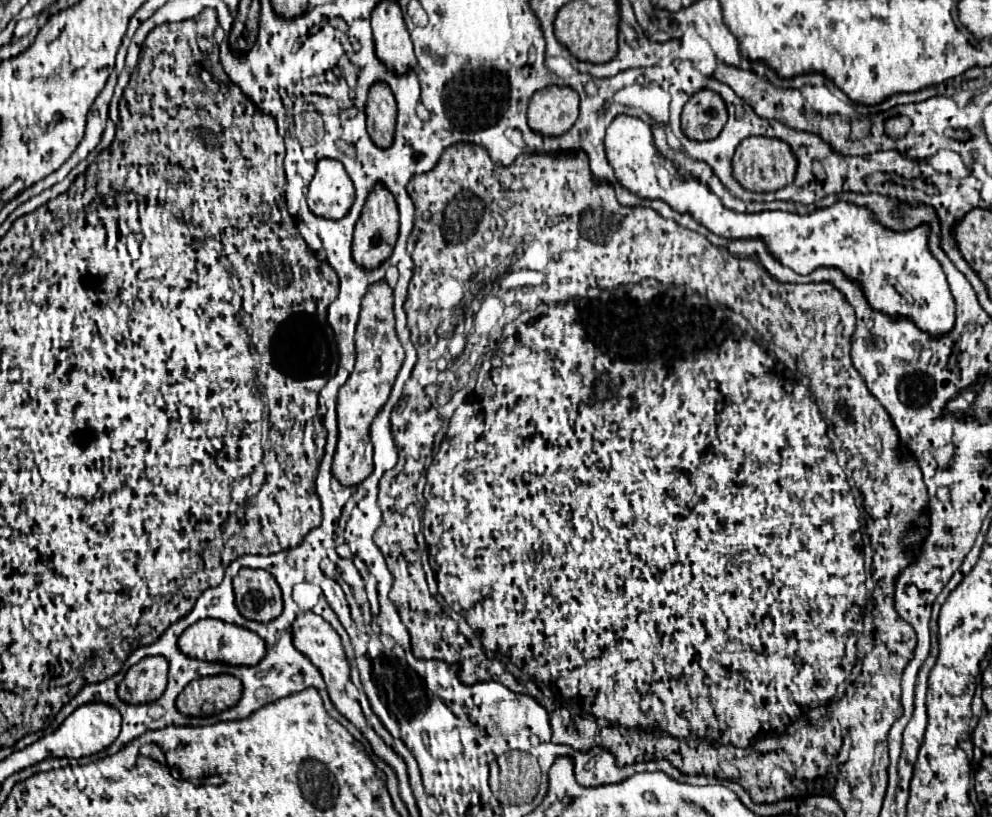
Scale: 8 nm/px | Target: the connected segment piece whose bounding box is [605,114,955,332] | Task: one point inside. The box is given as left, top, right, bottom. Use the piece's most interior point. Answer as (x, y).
(897, 272)

